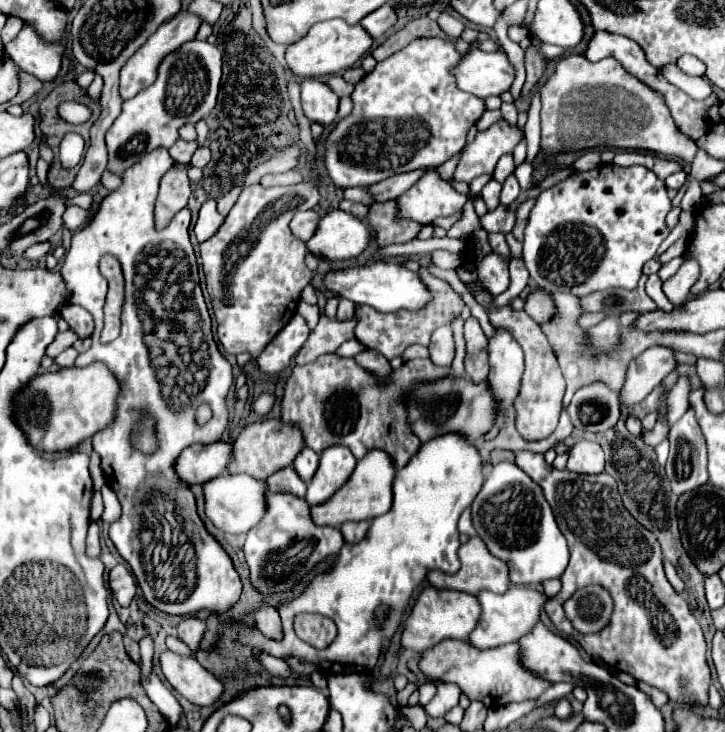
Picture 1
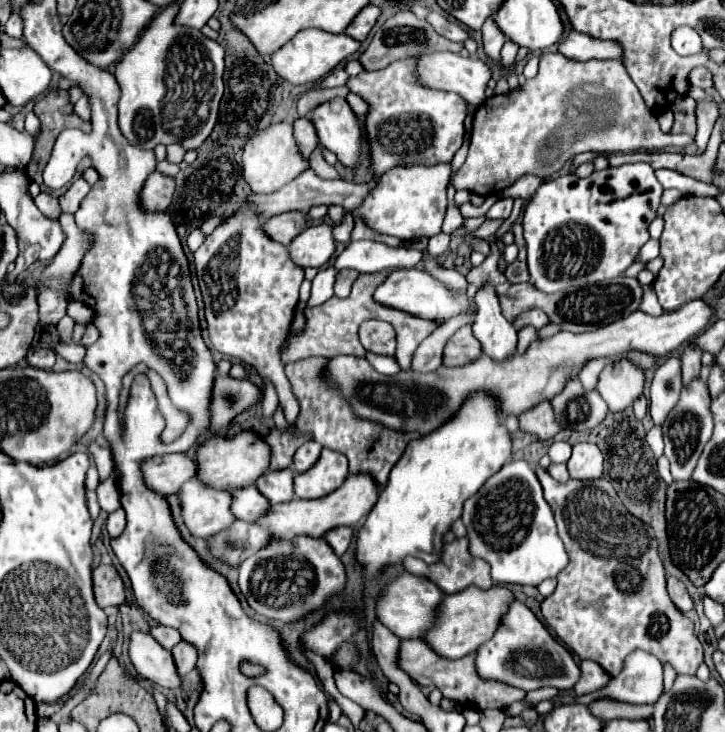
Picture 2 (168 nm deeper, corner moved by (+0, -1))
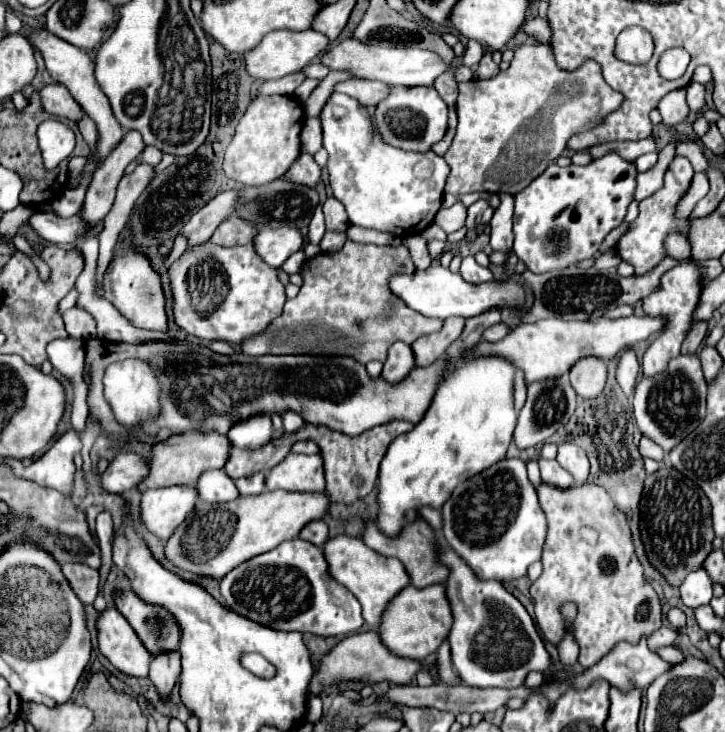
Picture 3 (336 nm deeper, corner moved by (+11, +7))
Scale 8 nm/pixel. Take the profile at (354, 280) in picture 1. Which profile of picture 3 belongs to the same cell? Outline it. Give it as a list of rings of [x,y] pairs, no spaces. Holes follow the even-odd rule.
[[[438,261],[432,263],[426,271],[416,271],[414,275],[394,275],[390,279],[390,289],[396,293],[410,309],[422,313],[424,317],[448,319],[448,317],[476,317],[494,307],[498,309],[522,309],[526,303],[526,291],[522,283],[514,277],[506,279],[492,279],[486,283],[468,283],[460,277],[460,273],[452,273],[450,269],[442,267]]]

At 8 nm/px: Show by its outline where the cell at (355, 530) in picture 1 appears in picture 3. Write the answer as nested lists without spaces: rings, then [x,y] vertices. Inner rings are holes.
[[[322,519],[310,521],[308,525],[304,525],[304,529],[298,533],[298,537],[312,545],[322,545],[328,539],[328,525]]]

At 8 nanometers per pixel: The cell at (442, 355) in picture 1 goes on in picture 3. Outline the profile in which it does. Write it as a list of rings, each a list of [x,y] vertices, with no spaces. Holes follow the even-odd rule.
[[[396,343],[388,349],[388,359],[384,361],[384,369],[382,369],[382,377],[388,383],[398,383],[402,381],[414,367],[414,357],[412,357],[412,349],[404,343]]]

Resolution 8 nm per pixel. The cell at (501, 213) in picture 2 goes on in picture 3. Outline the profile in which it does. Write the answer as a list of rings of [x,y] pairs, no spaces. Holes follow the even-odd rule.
[[[478,199],[476,203],[472,203],[472,205],[468,207],[466,227],[468,227],[468,229],[474,229],[476,225],[484,225],[484,223],[488,223],[488,221],[492,219],[492,215],[494,215],[492,207],[490,207],[484,199]]]

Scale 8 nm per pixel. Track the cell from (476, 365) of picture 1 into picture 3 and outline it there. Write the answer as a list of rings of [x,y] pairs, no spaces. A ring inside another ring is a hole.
[[[452,317],[452,319],[444,321],[444,327],[440,331],[424,335],[418,341],[414,341],[412,351],[414,351],[416,367],[428,367],[436,359],[440,359],[446,353],[446,349],[450,347],[450,343],[460,337],[462,329],[464,329],[464,319]]]

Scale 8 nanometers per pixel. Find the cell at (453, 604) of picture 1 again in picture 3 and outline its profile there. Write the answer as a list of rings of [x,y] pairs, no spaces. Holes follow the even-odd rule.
[[[350,535],[328,537],[322,545],[324,559],[328,563],[328,573],[334,581],[344,585],[362,605],[362,617],[370,629],[376,629],[380,623],[380,613],[386,609],[388,601],[400,593],[406,585],[410,585],[410,577],[404,565],[398,559],[388,559],[370,547],[366,547],[360,539]]]

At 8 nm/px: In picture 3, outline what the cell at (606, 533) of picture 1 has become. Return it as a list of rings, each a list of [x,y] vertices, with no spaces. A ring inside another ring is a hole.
[[[594,483],[576,485],[568,491],[550,489],[550,485],[540,485],[538,499],[548,521],[548,531],[542,551],[542,575],[530,585],[530,595],[534,599],[536,623],[542,635],[556,645],[560,635],[566,633],[566,621],[560,615],[560,605],[566,601],[576,603],[578,615],[572,623],[572,633],[580,645],[580,665],[592,667],[608,651],[612,651],[616,643],[626,641],[636,645],[642,639],[642,635],[650,635],[652,631],[660,629],[662,627],[660,599],[656,591],[644,581],[644,569],[634,555],[626,515],[616,509],[610,495]]]

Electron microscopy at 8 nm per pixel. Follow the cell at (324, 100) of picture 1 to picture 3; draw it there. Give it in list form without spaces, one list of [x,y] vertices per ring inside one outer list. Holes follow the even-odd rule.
[[[334,93],[320,117],[324,149],[330,155],[328,175],[332,195],[346,207],[350,223],[402,237],[418,233],[434,221],[450,173],[444,157],[434,151],[416,153],[384,143],[368,109],[348,95]]]

